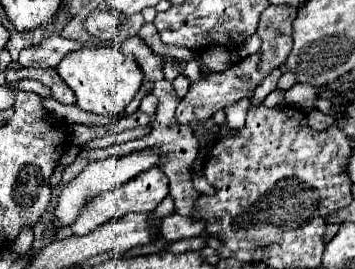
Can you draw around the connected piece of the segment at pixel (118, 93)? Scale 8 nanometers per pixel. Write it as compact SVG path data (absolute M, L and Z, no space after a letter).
M80 48L62 58L56 66L62 80L74 90L76 106L98 116L120 116L128 102L136 96L142 84L142 70L132 54L122 54L120 48Z

